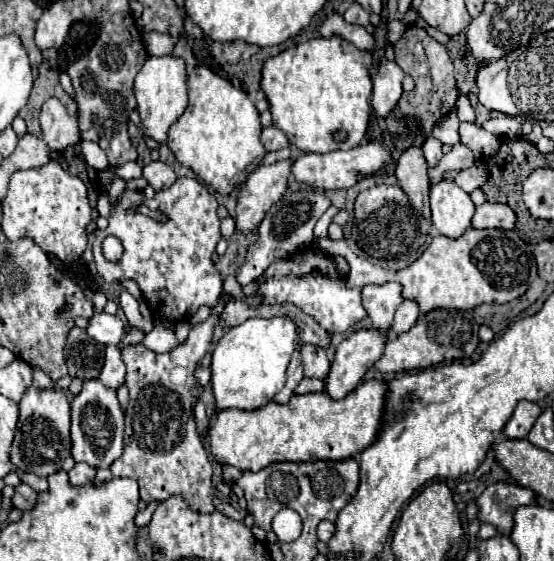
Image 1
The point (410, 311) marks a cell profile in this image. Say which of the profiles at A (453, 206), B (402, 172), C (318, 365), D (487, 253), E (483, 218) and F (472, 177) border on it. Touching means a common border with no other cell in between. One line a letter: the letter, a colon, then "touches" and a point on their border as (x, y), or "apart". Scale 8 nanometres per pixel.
A: apart
B: apart
C: apart
D: touches (415, 303)
E: apart
F: apart

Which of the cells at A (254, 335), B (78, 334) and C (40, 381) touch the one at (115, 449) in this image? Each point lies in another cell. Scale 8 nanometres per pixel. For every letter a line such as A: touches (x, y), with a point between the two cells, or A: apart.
A: apart
B: touches (90, 379)
C: apart

